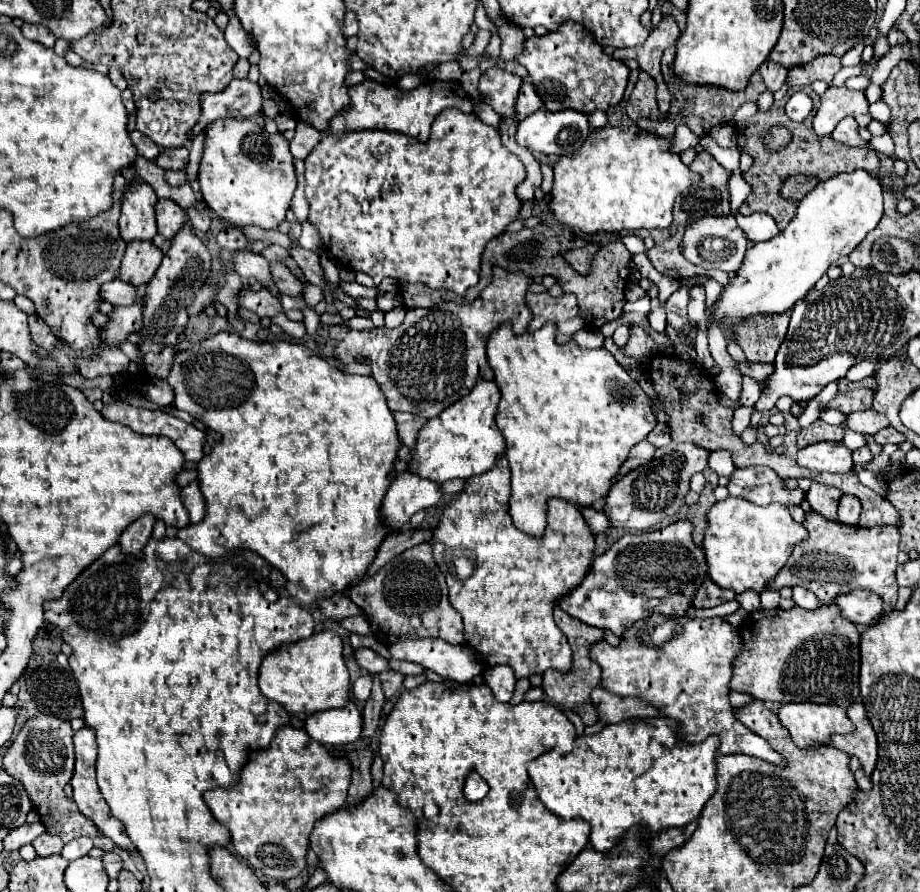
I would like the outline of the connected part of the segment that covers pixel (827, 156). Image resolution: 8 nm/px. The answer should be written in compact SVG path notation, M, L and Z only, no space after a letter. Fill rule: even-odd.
M803 86L803 92L807 92L811 98L813 98L813 112L809 114L809 118L801 124L789 120L785 116L785 102L789 100L789 96L793 92L799 92L797 88L789 88L789 92L785 94L783 100L779 100L771 110L769 114L763 114L761 120L757 122L751 122L747 126L743 126L737 142L739 142L739 150L741 152L747 152L749 156L753 156L753 166L743 172L743 178L747 184L751 184L751 194L747 196L747 200L741 204L739 212L743 216L749 216L753 212L765 212L769 214L775 222L777 222L777 228L783 230L789 220L793 218L795 210L797 210L797 202L789 202L781 196L781 186L783 182L789 178L789 176L795 176L795 174L805 174L805 176L815 176L819 180L827 180L839 172L851 172L851 170L857 170L857 168L863 168L871 174L877 174L877 168L879 168L879 156L877 152L871 148L871 146L861 146L861 148L853 148L853 146L847 146L847 144L841 144L841 142L835 142L831 136L817 136L813 126L811 126L811 120L815 116L815 110L819 108L821 104L821 98L815 94L815 90L811 86ZM773 126L785 126L789 132L791 132L791 140L781 148L781 150L769 150L765 146L765 138L769 136L769 130Z

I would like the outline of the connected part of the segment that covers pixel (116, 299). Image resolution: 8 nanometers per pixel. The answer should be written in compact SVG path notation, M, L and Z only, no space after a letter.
M111 280L101 286L101 298L113 306L131 306L131 302L137 300L137 288L129 286L129 282Z

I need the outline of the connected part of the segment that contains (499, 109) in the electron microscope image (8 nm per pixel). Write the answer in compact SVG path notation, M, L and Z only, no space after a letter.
M489 68L479 80L479 94L501 118L515 116L515 98L521 86L521 78L499 68Z

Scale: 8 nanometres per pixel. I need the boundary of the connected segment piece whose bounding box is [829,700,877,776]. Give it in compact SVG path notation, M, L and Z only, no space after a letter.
M859 700L853 702L853 706L849 706L847 716L849 716L849 720L853 720L855 730L845 736L833 734L829 744L849 756L857 756L865 776L869 776L875 768L875 762L877 762L877 736L869 724L865 710L863 710L863 704Z

